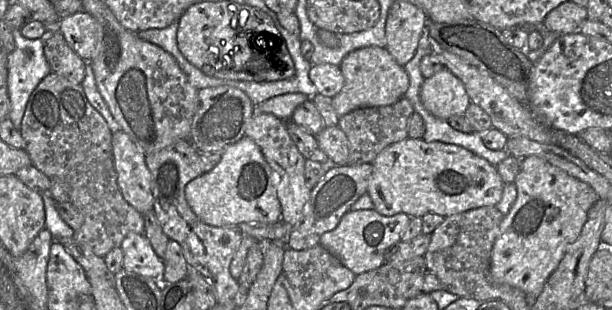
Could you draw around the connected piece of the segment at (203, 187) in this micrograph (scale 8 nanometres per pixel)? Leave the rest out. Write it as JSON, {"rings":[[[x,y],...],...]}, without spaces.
{"rings":[[[247,136],[225,149],[221,160],[212,170],[191,180],[185,187],[185,197],[199,219],[211,226],[239,226],[247,222],[272,224],[283,220],[277,195],[277,177],[265,160],[259,146]]]}

